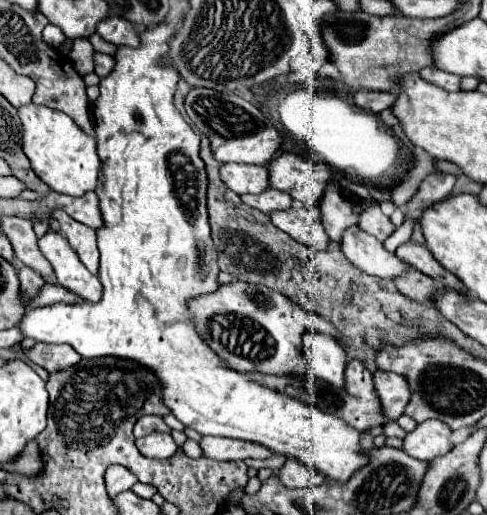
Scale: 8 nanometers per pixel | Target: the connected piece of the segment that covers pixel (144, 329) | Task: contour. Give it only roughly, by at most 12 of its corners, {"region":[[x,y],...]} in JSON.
{"region":[[118,47],[94,101],[100,303],[20,329],[156,373],[200,435],[346,483],[360,433],[232,371],[188,303],[218,289],[200,137]]}

